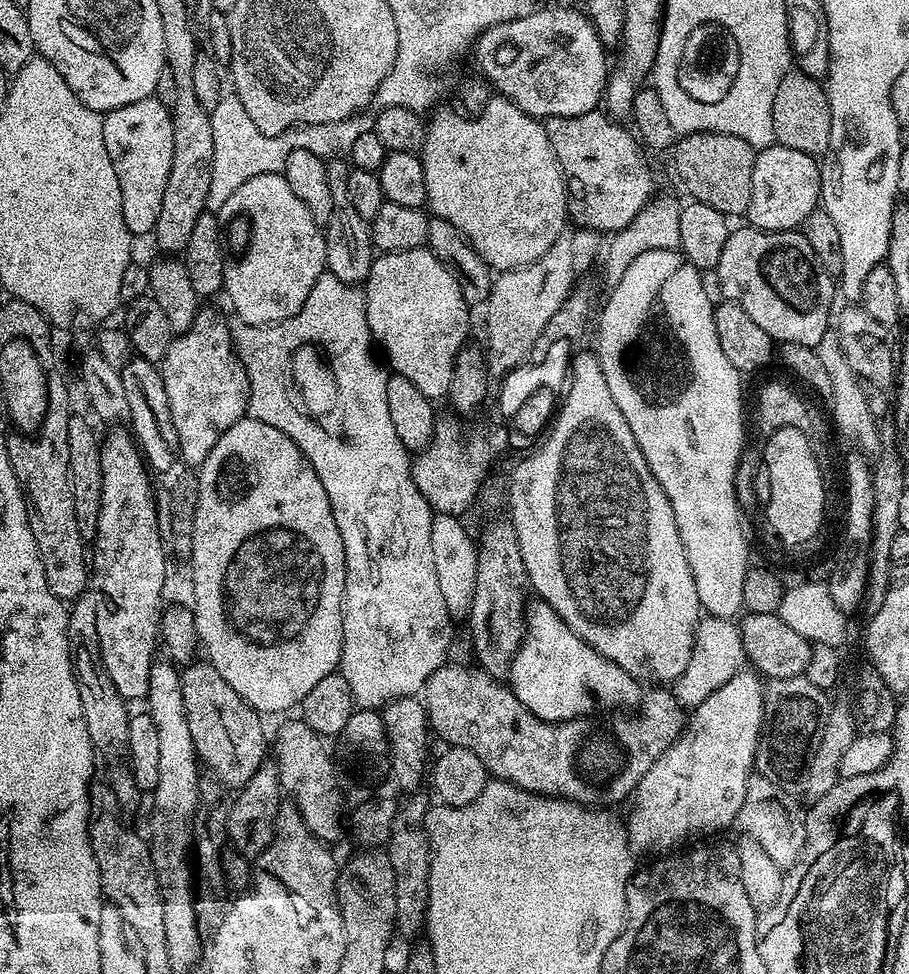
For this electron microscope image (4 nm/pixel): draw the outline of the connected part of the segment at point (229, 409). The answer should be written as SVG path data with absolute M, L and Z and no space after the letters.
M208 306L201 307L196 313L194 322L185 332L173 335L166 354L158 365L160 377L166 386L166 398L170 404L171 421L178 433L179 450L177 455L188 468L198 468L204 464L214 448L218 438L234 424L247 415L250 382L244 369L244 363L236 355L236 348L232 344L232 330L229 321L224 321L220 312Z

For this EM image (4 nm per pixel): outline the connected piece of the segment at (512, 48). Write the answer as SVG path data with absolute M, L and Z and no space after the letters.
M540 8L519 16L517 20L502 22L487 28L474 41L474 53L479 71L503 99L514 102L526 114L537 118L561 116L570 118L578 114L597 111L601 107L608 87L610 60L606 46L598 38L594 26L583 11L572 8Z

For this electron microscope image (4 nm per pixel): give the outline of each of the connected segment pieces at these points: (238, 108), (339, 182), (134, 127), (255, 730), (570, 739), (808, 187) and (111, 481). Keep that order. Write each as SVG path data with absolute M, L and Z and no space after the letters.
M226 94L218 106L209 113L214 139L214 166L211 168L207 209L218 212L225 205L227 198L238 190L242 183L264 173L283 173L288 159L288 136L280 134L264 135L251 121L250 114L234 94Z
M344 158L329 159L327 166L330 198L332 199L332 217L328 219L326 225L326 258L324 262L327 271L332 272L336 278L342 278L342 282L360 286L367 281L374 259L370 224L369 221L361 218L358 210L354 210L354 206L350 203L349 161Z
M154 95L142 102L130 102L130 106L118 106L118 110L104 116L102 138L106 142L106 154L110 154L110 162L114 162L114 174L118 174L118 186L122 186L122 218L126 218L128 231L136 238L147 232L149 235L158 222L158 210L162 210L162 194L174 158L170 108Z
M193 662L187 665L180 672L180 681L182 682L182 706L186 706L186 722L190 726L190 738L196 747L199 763L215 776L225 789L243 788L246 782L250 782L250 778L254 778L260 765L265 763L264 751L267 748L269 751L270 748L269 741L268 744L264 741L264 724L260 721L263 720L261 713L251 708L237 694L234 686L230 686L230 682L226 682L226 678L222 678L222 674L218 674L218 670L214 670L214 666L210 663Z
M445 662L438 670L434 670L434 674L430 674L430 678L422 689L422 703L426 714L428 715L428 726L433 733L436 732L445 741L445 745L454 748L465 748L474 754L478 754L478 758L482 758L482 762L486 766L486 770L495 779L507 780L510 784L515 784L518 788L523 788L525 792L539 794L544 798L559 798L562 800L570 800L573 804L581 806L612 806L608 804L616 804L619 800L627 801L629 797L635 793L636 788L642 782L642 778L646 774L646 770L650 770L650 766L654 766L654 762L658 762L658 758L664 755L669 746L680 737L681 732L686 727L686 712L679 700L671 691L668 692L652 692L643 697L642 709L644 713L641 716L632 716L636 714L616 714L613 720L604 720L608 718L593 718L592 716L579 716L577 720L563 720L557 724L552 724L548 720L543 720L534 715L530 710L526 710L526 706L522 706L522 702L518 702L518 698L512 693L511 687L507 683L494 679L490 674L486 674L479 668L473 667L473 672L468 668L463 668L460 664L452 664L453 662Z
M772 144L757 151L754 182L750 182L750 206L746 220L753 228L767 232L790 232L807 222L807 216L820 204L820 166L817 157Z
M112 430L107 437L103 437L100 446L100 458L102 460L102 506L98 510L98 530L96 531L95 540L90 544L90 588L91 595L96 603L98 610L98 642L102 650L102 666L106 666L106 674L110 674L110 682L114 682L114 690L118 690L118 694L122 694L125 702L133 702L132 700L143 701L148 694L150 686L150 670L154 661L157 659L156 648L158 652L158 637L160 634L160 614L162 611L162 603L160 599L164 596L164 579L168 576L168 560L164 557L164 548L166 552L166 540L160 531L160 523L156 517L157 499L152 498L152 484L148 481L149 469L146 467L145 459L141 455L141 449L137 442L127 431L116 432L120 430Z

